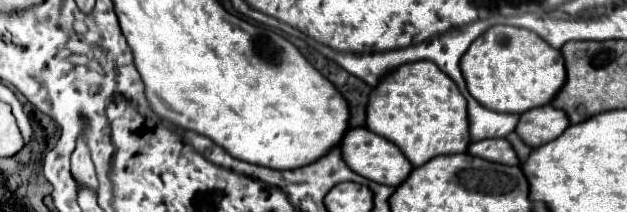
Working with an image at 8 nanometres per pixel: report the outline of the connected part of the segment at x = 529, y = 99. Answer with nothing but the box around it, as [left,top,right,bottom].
[460,26,566,114]

